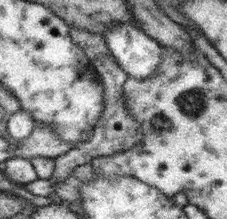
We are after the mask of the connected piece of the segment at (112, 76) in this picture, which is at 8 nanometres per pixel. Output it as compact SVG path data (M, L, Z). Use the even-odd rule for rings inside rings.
M101 56L98 60L94 61L94 68L98 70L98 74L102 77L103 111L95 124L92 136L90 140L83 142L79 147L71 148L66 154L59 156L57 159L58 163L50 178L38 178L35 181L25 184L23 187L29 193L32 193L32 195L47 197L56 188L56 184L63 178L70 176L77 166L90 163L97 156L110 156L111 154L128 150L143 141L143 128L141 124L135 119L135 116L132 116L127 111L124 104L123 86L129 74L126 74L122 70L122 67L115 61L113 56Z

